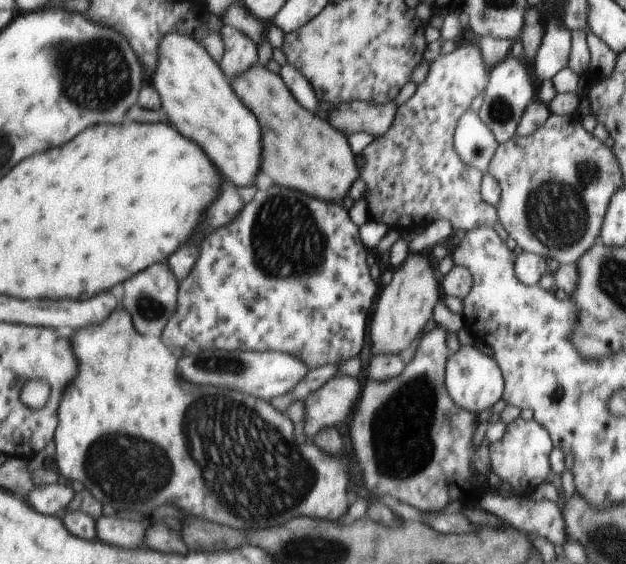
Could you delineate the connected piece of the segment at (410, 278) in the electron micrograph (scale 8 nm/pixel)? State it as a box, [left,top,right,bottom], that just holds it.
[370,251,439,355]

